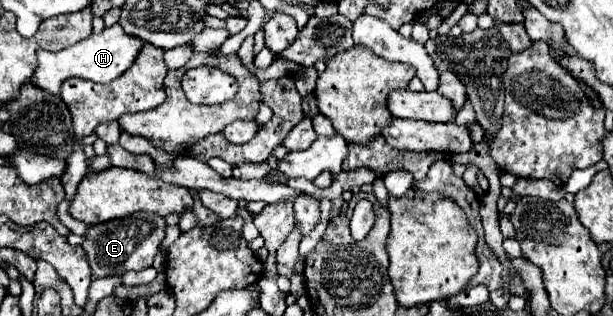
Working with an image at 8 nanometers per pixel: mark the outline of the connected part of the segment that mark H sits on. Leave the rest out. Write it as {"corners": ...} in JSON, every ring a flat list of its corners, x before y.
{"corners":[[116,23,108,29,104,29,102,33,92,33,88,39,84,39,64,51,38,49,36,51,38,69,30,77,30,83,52,95,56,95,56,91,60,91,60,85,70,77,80,77,80,79,88,79,88,81,96,81,96,83,110,83,116,77,120,77,134,63,142,45,144,45,144,41,124,33,124,29]]}

